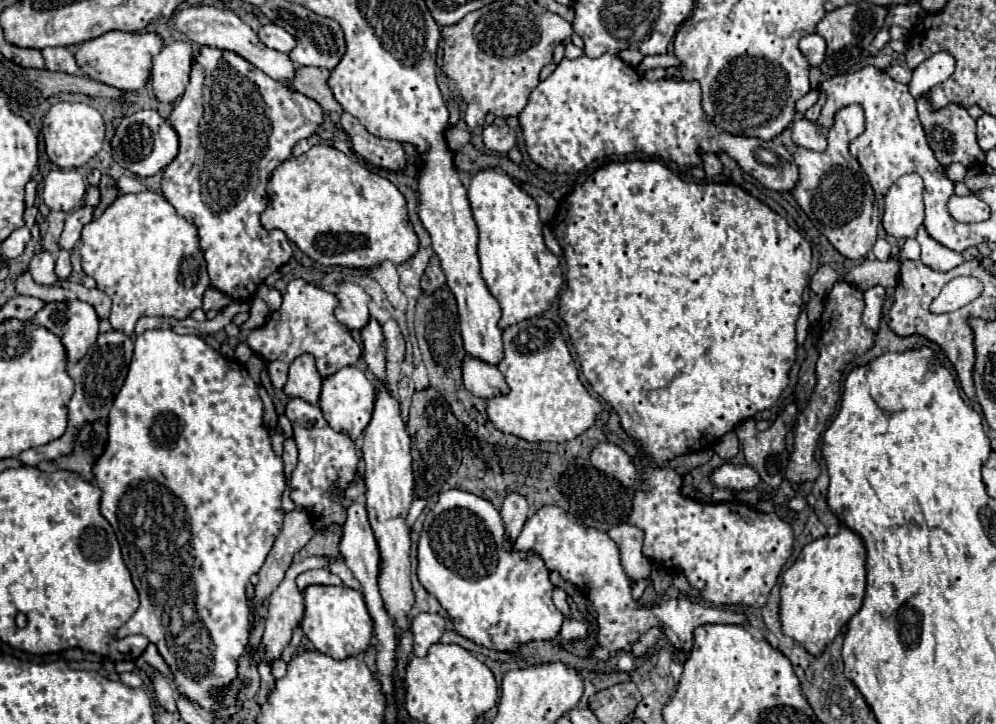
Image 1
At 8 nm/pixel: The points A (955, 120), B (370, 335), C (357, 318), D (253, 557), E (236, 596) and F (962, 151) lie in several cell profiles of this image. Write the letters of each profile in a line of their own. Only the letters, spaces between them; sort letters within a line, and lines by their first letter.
A F
B
C
D E

